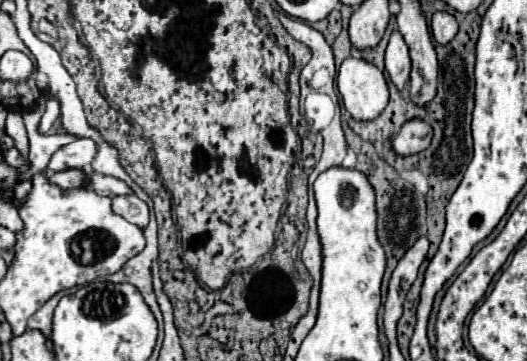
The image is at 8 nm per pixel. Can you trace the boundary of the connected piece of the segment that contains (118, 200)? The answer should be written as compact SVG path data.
M125 194L125 196L115 196L111 204L113 212L123 216L127 222L145 228L149 222L149 208L143 200L139 200L135 194Z

